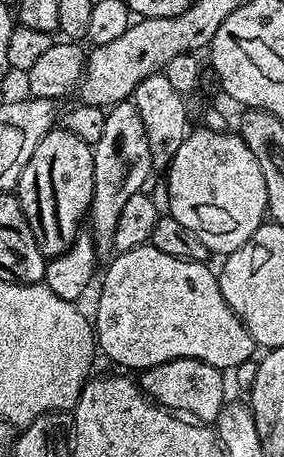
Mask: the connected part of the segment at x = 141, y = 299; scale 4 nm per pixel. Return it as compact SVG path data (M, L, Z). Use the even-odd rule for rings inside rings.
M145 245L143 247L135 247L129 251L119 252L107 264L108 267L104 271L104 280L100 283L100 300L96 303L96 315L94 314L94 330L96 333L96 346L101 356L105 355L112 363L117 363L117 368L127 369L132 373L143 373L149 371L154 365L162 365L166 361L174 361L175 359L197 359L211 367L221 369L234 369L238 365L242 365L242 361L253 358L254 352L257 350L257 343L252 340L250 333L242 325L240 318L230 309L230 305L226 305L226 301L222 297L222 289L220 288L220 280L217 272L208 268L207 262L195 263L189 259L179 259L178 257L170 257L170 253L162 253L162 249Z

